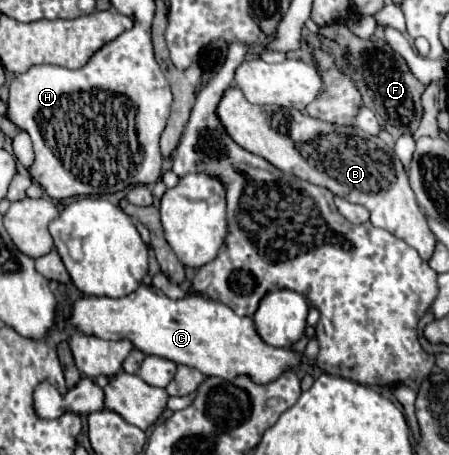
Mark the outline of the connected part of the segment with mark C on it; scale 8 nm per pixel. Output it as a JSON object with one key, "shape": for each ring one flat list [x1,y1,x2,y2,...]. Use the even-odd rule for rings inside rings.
{"shape":[[145,284,123,298,85,296,77,300,73,304,71,324,81,332,103,340,129,338,133,346,145,354,197,368,205,376,237,378,239,374,245,374,259,384,273,382,279,374,283,374,283,370,293,370,301,364,303,356,291,348,275,348,265,344,255,332,251,318,237,316,221,302,199,294,171,300,155,286]]}

